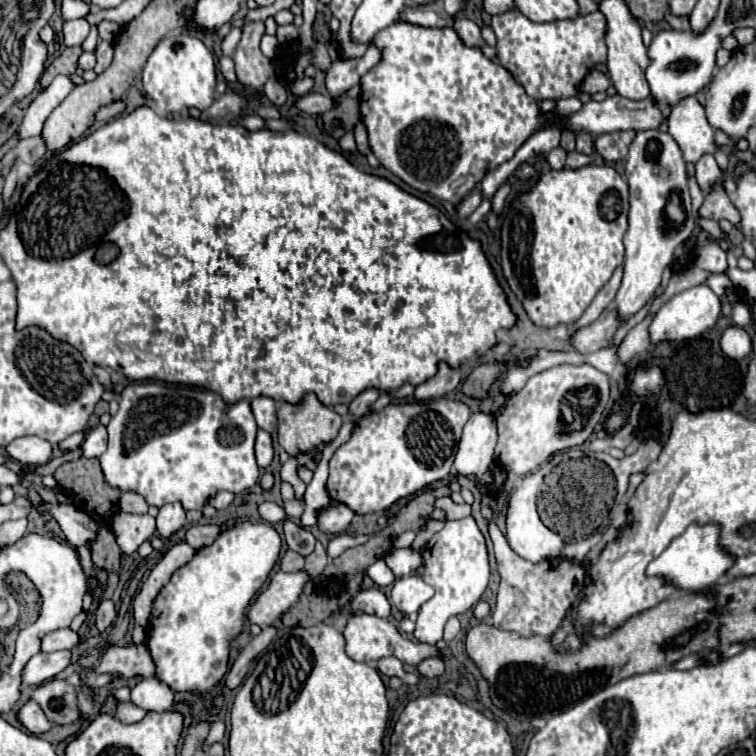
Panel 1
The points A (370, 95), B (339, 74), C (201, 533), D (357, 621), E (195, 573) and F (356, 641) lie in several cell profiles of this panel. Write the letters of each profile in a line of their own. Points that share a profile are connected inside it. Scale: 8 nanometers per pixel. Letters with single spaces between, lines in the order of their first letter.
A
B
C
D F
E

